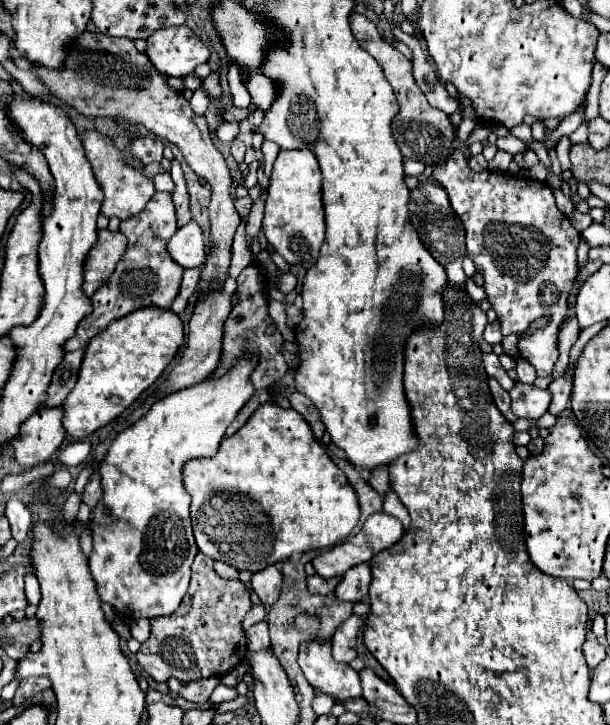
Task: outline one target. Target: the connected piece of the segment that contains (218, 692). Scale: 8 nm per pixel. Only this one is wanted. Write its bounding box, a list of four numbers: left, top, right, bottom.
[211,684,239,704]

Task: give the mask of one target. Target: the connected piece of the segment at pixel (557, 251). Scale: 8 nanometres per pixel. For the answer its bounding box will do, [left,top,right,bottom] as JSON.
[435,148,579,376]

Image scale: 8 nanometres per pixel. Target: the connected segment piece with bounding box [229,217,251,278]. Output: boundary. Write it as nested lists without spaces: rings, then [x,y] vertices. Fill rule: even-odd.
[[[247,217],[241,218],[241,222],[233,238],[229,276],[234,278],[237,278],[242,270],[251,263],[251,254],[247,248],[247,242],[245,238],[246,223]]]

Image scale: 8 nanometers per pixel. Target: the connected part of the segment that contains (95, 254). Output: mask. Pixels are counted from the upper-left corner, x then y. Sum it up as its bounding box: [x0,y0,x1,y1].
[83,230,127,296]

